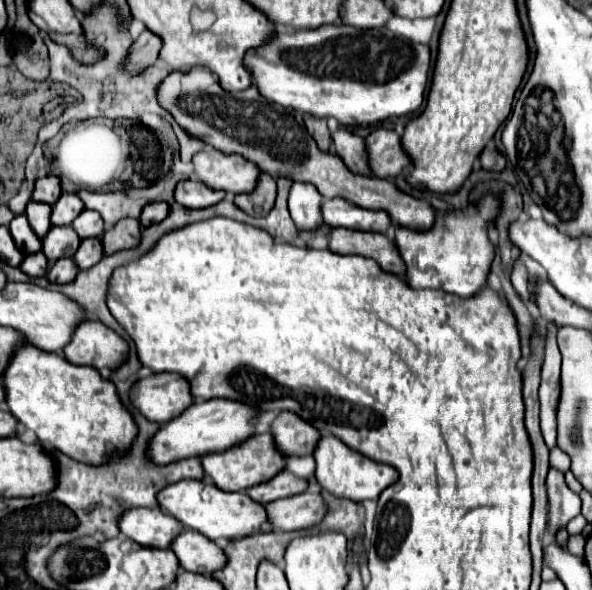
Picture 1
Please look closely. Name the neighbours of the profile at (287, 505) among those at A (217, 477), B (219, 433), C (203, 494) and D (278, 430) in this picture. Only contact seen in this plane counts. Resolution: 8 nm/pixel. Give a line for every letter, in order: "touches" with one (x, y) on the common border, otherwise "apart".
A: apart
B: apart
C: touches (266, 516)
D: apart

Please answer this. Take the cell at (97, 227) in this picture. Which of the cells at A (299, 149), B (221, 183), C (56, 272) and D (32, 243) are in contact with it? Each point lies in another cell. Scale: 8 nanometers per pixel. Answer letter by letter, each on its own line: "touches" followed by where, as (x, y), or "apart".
A: apart
B: apart
C: apart
D: apart

